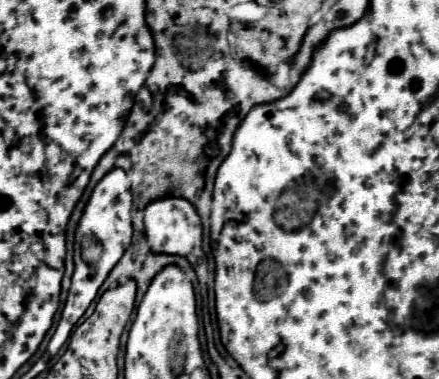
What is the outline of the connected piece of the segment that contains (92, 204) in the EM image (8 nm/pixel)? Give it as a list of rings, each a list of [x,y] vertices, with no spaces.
[[[113,169],[109,171],[93,189],[85,211],[79,219],[77,231],[75,231],[75,273],[71,279],[71,289],[61,313],[61,319],[57,323],[55,335],[51,337],[49,345],[47,345],[47,355],[55,357],[57,351],[61,349],[61,345],[67,341],[73,325],[81,319],[81,315],[87,311],[87,307],[91,305],[91,301],[95,299],[101,283],[105,281],[105,277],[109,275],[109,271],[115,267],[115,263],[121,259],[121,255],[125,253],[125,249],[131,243],[131,235],[133,235],[133,227],[131,227],[131,191],[129,191],[129,179],[125,175],[123,169]]]

